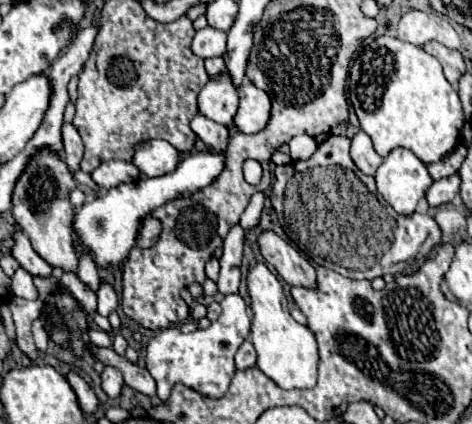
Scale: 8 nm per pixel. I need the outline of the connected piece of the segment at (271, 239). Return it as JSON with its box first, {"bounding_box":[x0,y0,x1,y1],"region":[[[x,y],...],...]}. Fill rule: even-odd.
{"bounding_box":[258,232,316,290],"region":[[[262,232],[258,244],[266,262],[276,268],[288,286],[302,286],[310,290],[316,288],[316,270],[292,244],[274,232]]]}

